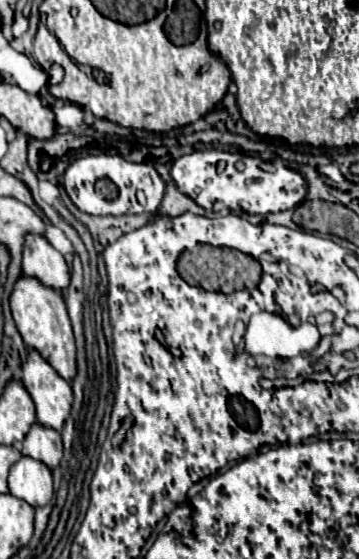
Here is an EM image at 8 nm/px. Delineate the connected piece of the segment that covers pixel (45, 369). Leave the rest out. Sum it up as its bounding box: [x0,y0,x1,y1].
[23,351,73,431]

